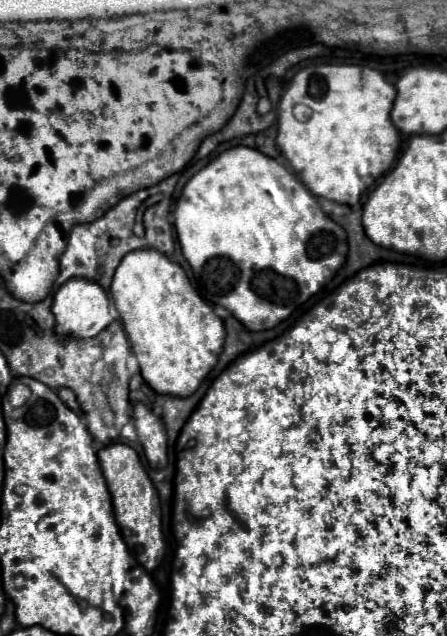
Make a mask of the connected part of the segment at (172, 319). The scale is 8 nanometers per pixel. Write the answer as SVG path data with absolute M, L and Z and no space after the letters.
M153 248L129 252L115 270L111 298L115 300L119 318L125 326L131 348L139 360L139 368L145 382L159 394L191 396L199 388L203 378L211 372L211 368L217 364L225 342L225 326L221 318L213 312L213 308L207 302L203 302L201 296L195 292L185 270L177 262L169 260L163 252Z

